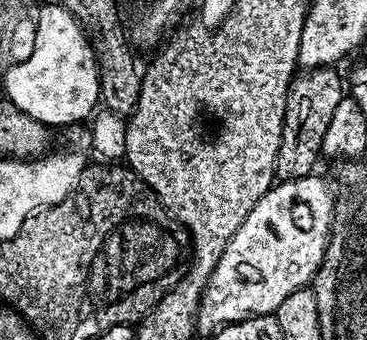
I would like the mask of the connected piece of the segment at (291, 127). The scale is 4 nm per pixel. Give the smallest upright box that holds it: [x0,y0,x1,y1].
[275,68,345,182]

